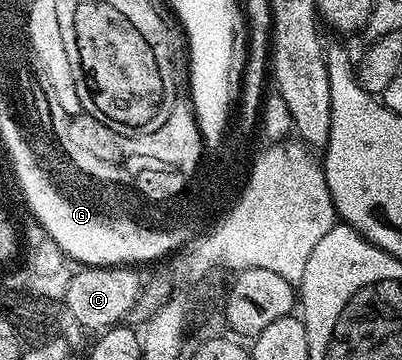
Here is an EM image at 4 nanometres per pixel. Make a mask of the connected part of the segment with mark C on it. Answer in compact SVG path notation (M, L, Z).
M116 265L114 267L84 266L72 274L67 282L61 303L67 306L67 311L83 327L88 327L94 333L102 333L108 327L124 322L127 314L136 308L141 294L139 275L134 266Z

